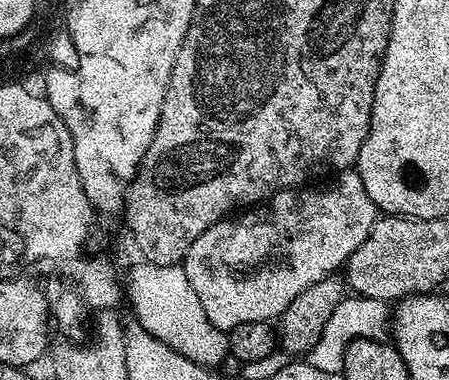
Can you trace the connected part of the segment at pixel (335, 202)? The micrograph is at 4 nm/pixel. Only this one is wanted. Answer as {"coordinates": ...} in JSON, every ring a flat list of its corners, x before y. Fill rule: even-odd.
{"coordinates":[[343,171,332,181,335,182,328,189,296,187,274,193,266,203,209,227,209,231,201,234,193,247,189,247,181,264,213,327,230,331,241,323,274,322,285,307,301,295,301,291,313,287,313,283,321,279,338,274,346,266,349,255,365,243,377,210,373,199,369,199,369,191,365,191,365,183,361,183,361,175,357,171]]}

